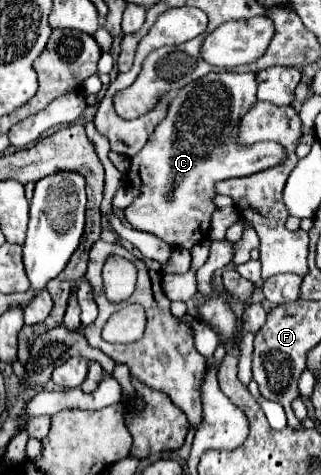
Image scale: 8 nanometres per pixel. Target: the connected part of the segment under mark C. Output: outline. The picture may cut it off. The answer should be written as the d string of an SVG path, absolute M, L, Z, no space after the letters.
M221 72L221 74L207 74L187 84L169 100L165 118L157 124L147 144L131 158L129 172L125 174L127 182L143 192L129 208L125 208L125 218L137 230L151 232L161 240L165 240L169 246L189 250L197 242L205 240L209 234L209 222L215 210L215 204L211 200L215 196L215 182L225 178L251 176L285 162L287 152L277 142L263 142L245 148L237 144L239 118L249 110L249 104L257 100L255 94L257 94L257 82L253 72L243 72L243 74Z

